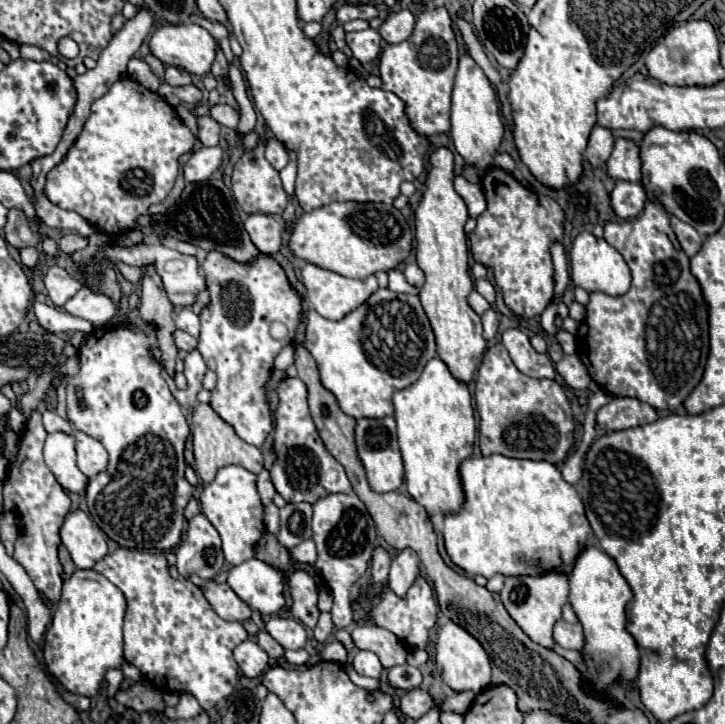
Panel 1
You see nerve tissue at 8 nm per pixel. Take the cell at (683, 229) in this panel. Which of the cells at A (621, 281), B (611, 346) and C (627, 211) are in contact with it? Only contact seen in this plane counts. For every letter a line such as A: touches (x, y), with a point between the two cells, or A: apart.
A: apart
B: touches (677, 239)
C: apart

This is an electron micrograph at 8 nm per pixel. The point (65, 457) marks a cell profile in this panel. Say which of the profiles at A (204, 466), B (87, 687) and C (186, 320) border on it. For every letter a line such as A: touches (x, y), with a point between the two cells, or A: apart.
A: apart
B: apart
C: apart

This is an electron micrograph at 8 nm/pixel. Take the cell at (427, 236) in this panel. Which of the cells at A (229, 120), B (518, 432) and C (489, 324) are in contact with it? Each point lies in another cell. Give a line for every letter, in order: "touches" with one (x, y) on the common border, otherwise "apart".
A: apart
B: touches (480, 363)
C: touches (482, 330)

